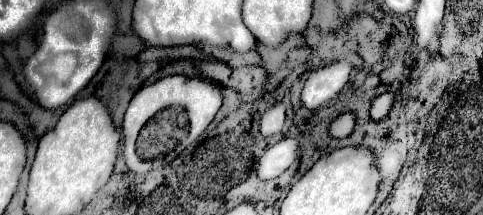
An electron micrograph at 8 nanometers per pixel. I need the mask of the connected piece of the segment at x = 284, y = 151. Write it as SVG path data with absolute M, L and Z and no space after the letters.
M284 138L284 140L276 142L258 160L258 164L256 164L258 178L270 180L270 178L280 176L294 162L298 162L300 156L302 156L302 146L300 146L300 142L296 138Z

